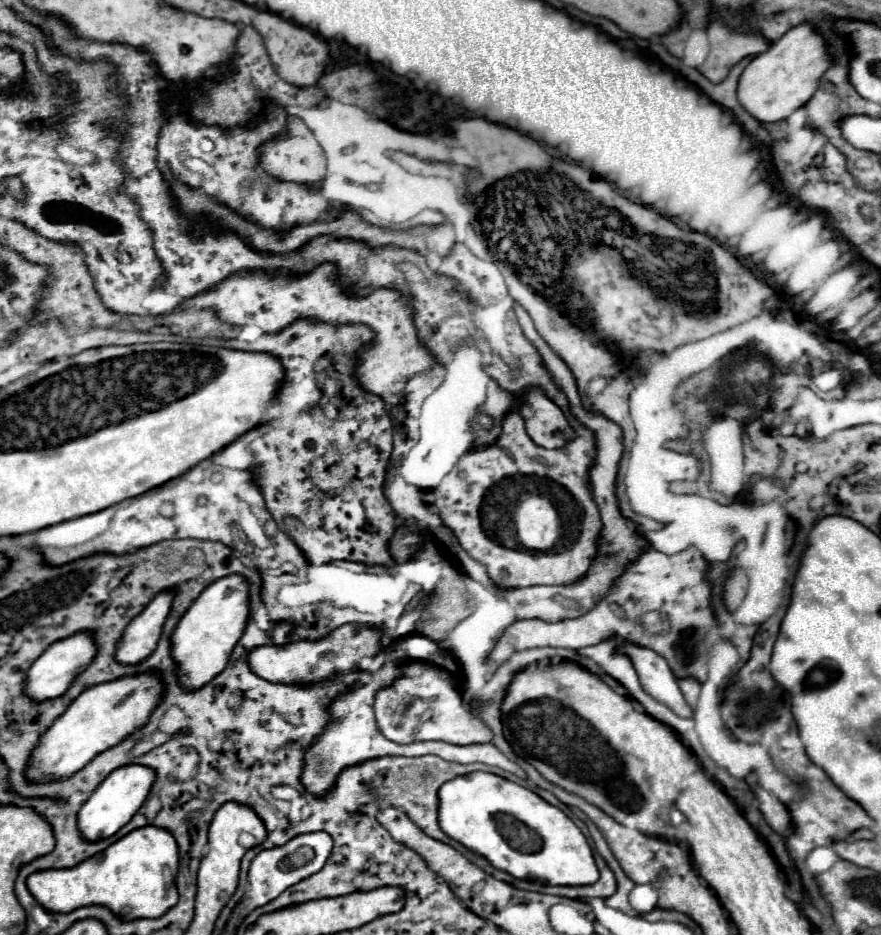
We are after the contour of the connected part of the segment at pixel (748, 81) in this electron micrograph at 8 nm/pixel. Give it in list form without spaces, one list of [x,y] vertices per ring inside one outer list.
[[[798,25],[748,63],[738,81],[738,101],[760,123],[784,121],[814,95],[816,87],[820,85],[820,75],[828,67],[830,57],[826,55],[824,39],[812,25]]]

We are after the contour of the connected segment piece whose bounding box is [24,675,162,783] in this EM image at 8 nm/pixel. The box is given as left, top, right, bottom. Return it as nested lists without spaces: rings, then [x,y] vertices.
[[[156,675],[124,677],[88,687],[88,691],[82,691],[70,703],[70,707],[40,735],[38,745],[30,753],[24,777],[34,783],[62,781],[72,777],[98,753],[114,747],[136,729],[140,729],[160,701],[160,693],[162,687]]]

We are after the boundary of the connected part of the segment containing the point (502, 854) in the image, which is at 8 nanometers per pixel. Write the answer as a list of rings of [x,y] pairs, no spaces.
[[[470,773],[456,777],[444,783],[438,791],[440,797],[440,827],[442,831],[462,843],[472,853],[478,853],[490,861],[492,867],[510,873],[516,879],[530,879],[530,881],[544,881],[550,885],[592,885],[598,881],[598,867],[594,863],[592,849],[576,827],[576,823],[558,807],[546,803],[534,791],[506,781],[492,773]]]

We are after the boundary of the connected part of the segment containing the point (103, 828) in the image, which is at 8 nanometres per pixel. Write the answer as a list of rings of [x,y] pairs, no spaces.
[[[126,765],[116,771],[112,771],[88,797],[88,801],[78,811],[78,831],[82,839],[86,841],[100,841],[112,837],[116,831],[120,831],[140,809],[144,803],[156,775],[150,767],[144,765]]]

